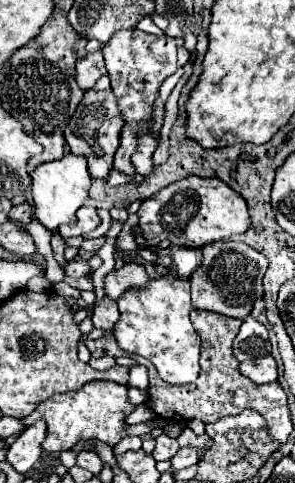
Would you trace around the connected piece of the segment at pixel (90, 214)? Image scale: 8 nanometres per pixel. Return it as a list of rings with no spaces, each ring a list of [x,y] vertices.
[[[82,206],[78,212],[78,222],[68,226],[60,226],[58,232],[64,236],[64,238],[70,238],[70,236],[82,236],[84,232],[90,232],[94,230],[98,224],[100,224],[100,216],[98,216],[98,210],[94,206]]]

